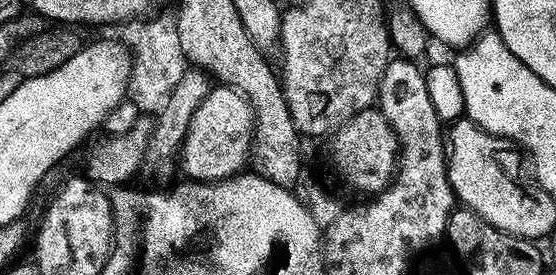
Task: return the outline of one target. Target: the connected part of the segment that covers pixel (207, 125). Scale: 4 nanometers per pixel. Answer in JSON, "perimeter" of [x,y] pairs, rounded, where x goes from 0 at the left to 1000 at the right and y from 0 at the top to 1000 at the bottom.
{"perimeter":[[[381,313],[349,400],[331,502],[327,625],[345,662],[406,655],[441,622],[453,560],[457,418],[446,353],[423,320]]]}

